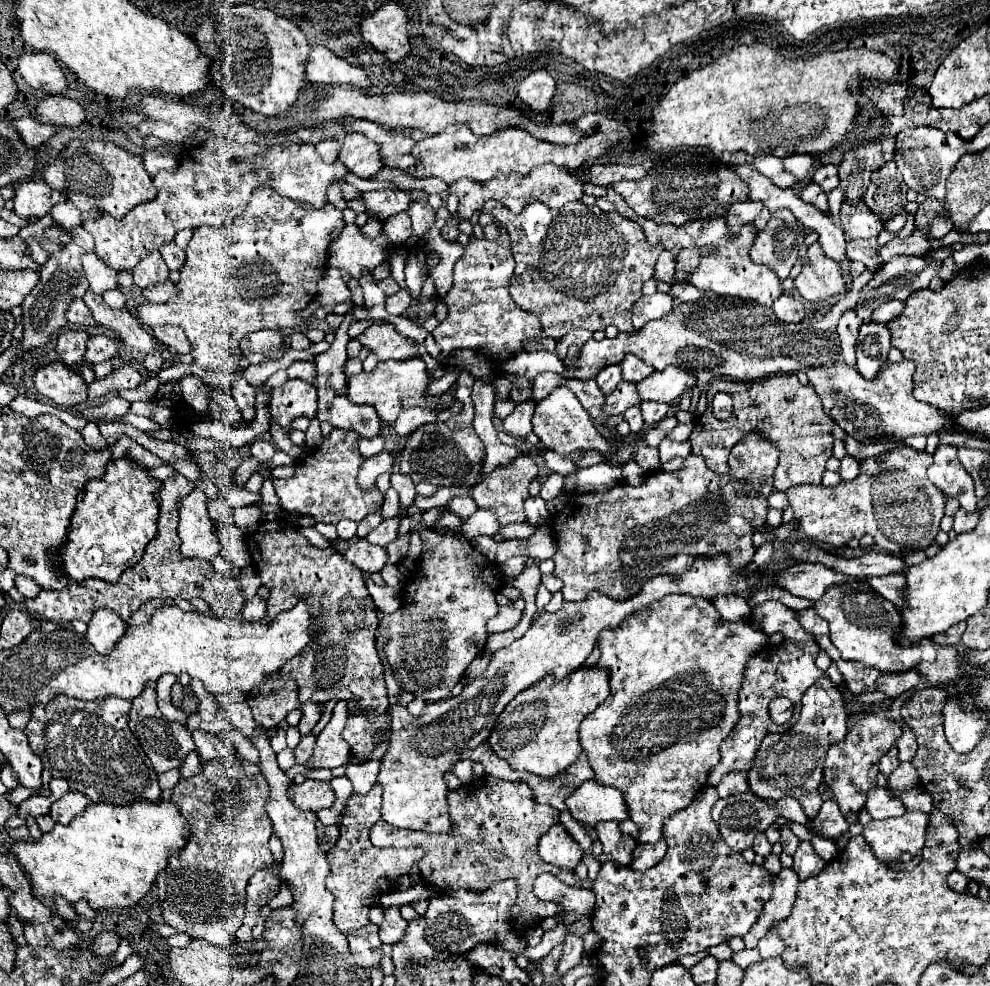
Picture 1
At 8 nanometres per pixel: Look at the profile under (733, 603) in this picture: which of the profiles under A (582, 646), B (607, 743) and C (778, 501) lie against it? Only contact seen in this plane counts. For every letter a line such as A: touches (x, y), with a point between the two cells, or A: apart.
A: touches (729, 594)
B: touches (723, 618)
C: apart

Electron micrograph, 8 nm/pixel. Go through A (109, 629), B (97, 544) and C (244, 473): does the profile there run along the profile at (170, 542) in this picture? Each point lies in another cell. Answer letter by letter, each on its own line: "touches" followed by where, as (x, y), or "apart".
A: touches (108, 610)
B: touches (142, 553)
C: apart

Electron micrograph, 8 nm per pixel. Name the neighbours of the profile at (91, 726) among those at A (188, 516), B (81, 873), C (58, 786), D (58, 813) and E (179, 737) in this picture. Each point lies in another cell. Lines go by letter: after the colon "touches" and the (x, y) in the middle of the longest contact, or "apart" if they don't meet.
A: apart
B: touches (128, 803)
C: touches (65, 781)
D: touches (81, 794)
E: touches (138, 741)

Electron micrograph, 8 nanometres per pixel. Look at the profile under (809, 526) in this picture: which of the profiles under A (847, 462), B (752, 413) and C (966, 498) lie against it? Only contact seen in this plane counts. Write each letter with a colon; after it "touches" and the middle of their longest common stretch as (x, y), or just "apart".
A: touches (856, 475)
B: touches (801, 484)
C: touches (933, 482)

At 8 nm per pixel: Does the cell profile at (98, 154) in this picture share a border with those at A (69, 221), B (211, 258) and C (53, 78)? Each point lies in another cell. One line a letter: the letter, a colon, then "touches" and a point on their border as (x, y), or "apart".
A: touches (81, 210)
B: apart
C: apart

